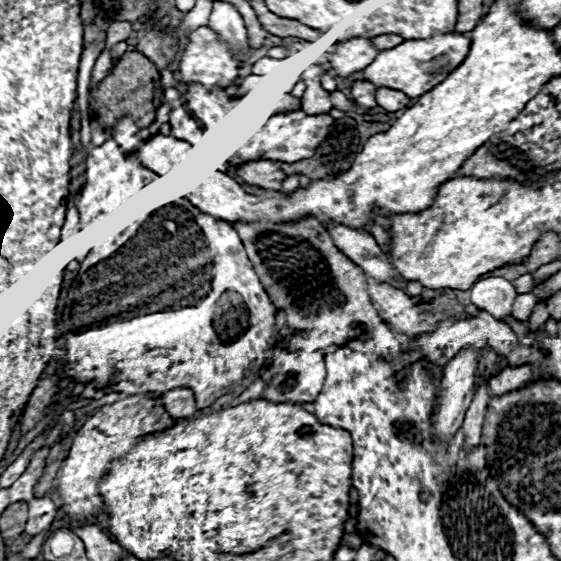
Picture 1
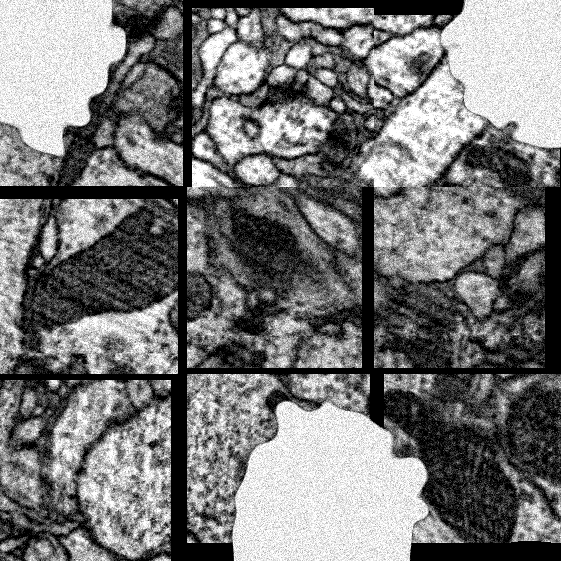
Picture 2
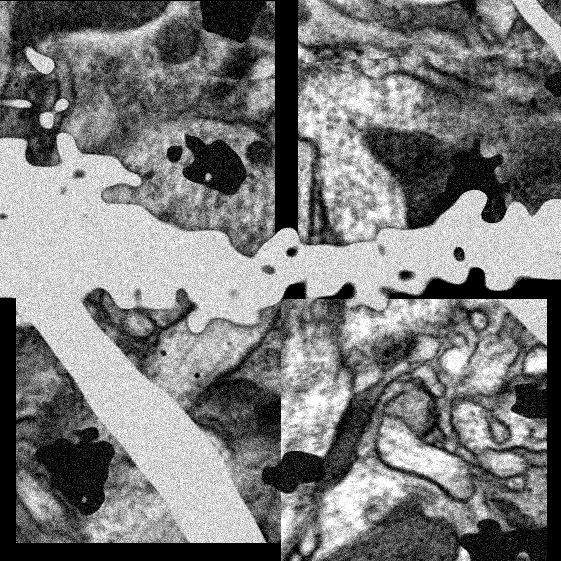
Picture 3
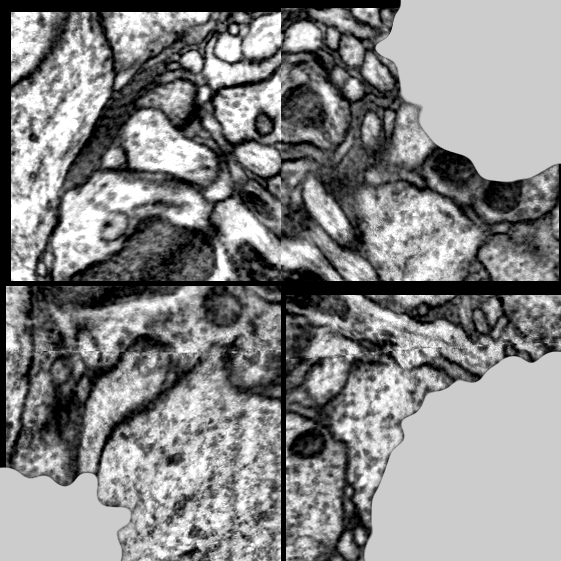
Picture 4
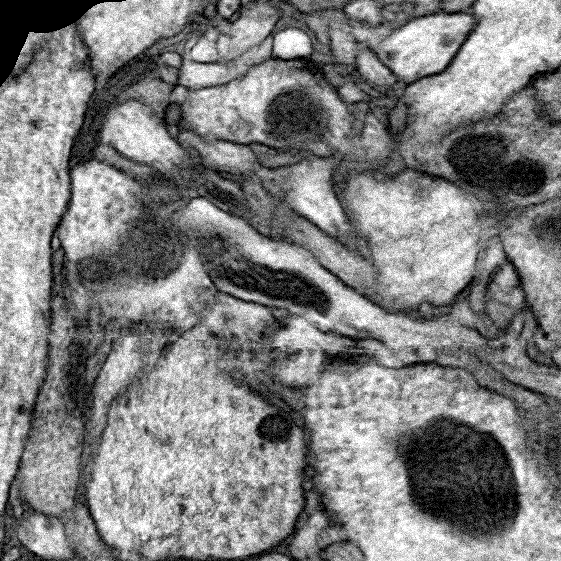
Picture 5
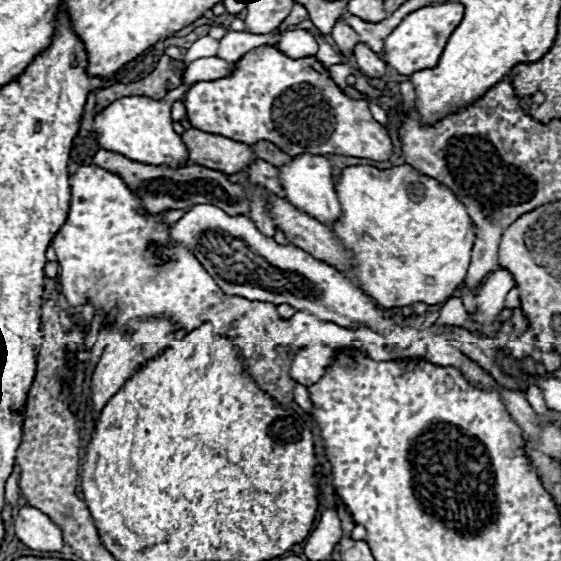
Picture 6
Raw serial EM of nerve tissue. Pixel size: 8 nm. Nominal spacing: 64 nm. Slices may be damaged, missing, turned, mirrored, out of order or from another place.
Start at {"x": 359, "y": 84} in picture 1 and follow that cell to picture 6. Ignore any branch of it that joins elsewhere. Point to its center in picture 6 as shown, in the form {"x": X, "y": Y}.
{"x": 347, "y": 39}

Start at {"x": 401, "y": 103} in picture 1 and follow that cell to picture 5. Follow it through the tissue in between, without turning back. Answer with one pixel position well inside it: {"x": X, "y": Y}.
{"x": 370, "y": 68}

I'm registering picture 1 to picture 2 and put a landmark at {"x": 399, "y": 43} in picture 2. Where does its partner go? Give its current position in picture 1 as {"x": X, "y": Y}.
{"x": 417, "y": 44}

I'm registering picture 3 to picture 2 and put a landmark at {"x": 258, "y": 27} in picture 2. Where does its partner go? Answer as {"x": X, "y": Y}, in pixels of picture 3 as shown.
{"x": 496, "y": 340}

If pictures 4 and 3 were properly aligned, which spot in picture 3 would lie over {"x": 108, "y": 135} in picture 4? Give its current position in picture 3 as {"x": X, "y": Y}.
{"x": 356, "y": 435}

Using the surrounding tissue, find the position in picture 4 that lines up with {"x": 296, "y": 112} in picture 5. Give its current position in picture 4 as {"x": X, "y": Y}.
{"x": 304, "y": 106}

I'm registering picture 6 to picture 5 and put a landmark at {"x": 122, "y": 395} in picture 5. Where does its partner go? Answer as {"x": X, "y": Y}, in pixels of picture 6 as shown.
{"x": 118, "y": 398}

